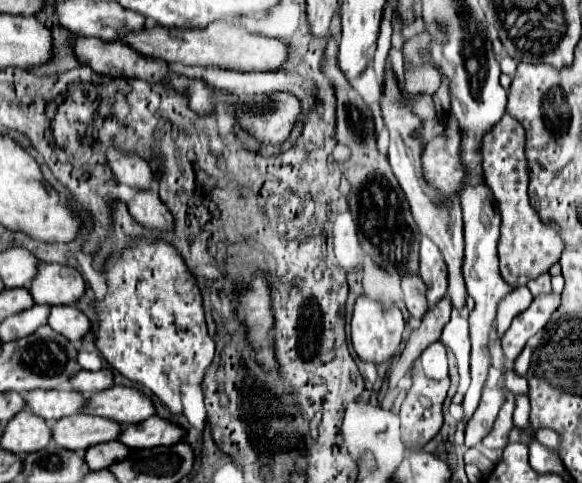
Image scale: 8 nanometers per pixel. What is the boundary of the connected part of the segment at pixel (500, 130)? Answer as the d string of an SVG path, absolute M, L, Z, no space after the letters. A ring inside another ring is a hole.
M507 113L503 119L485 135L483 139L483 173L485 183L493 189L495 201L501 213L501 239L499 239L499 263L501 263L501 277L507 285L519 287L527 285L527 281L547 273L553 263L559 261L563 241L557 237L555 229L549 229L537 213L529 205L527 197L527 177L529 169L525 165L525 131L517 125L515 117Z

